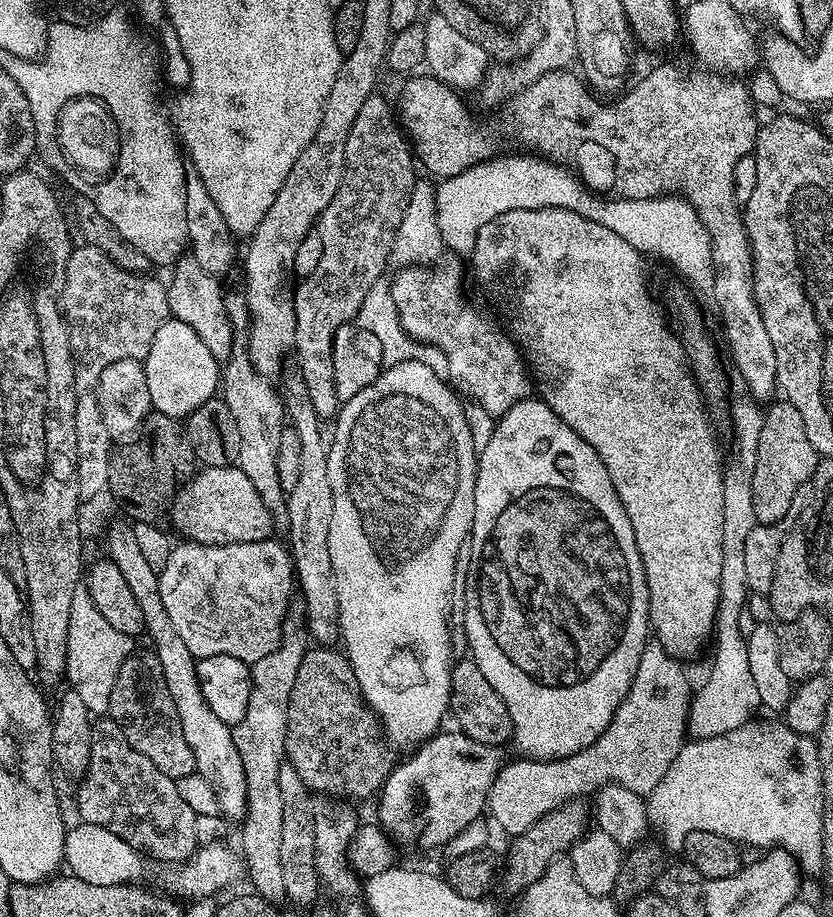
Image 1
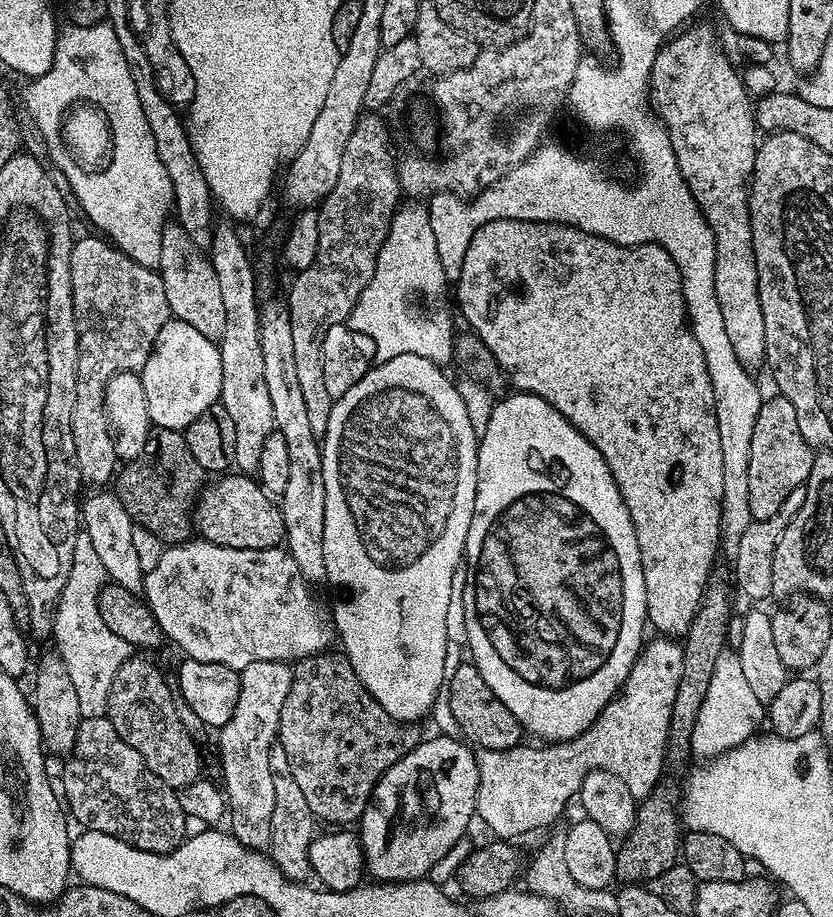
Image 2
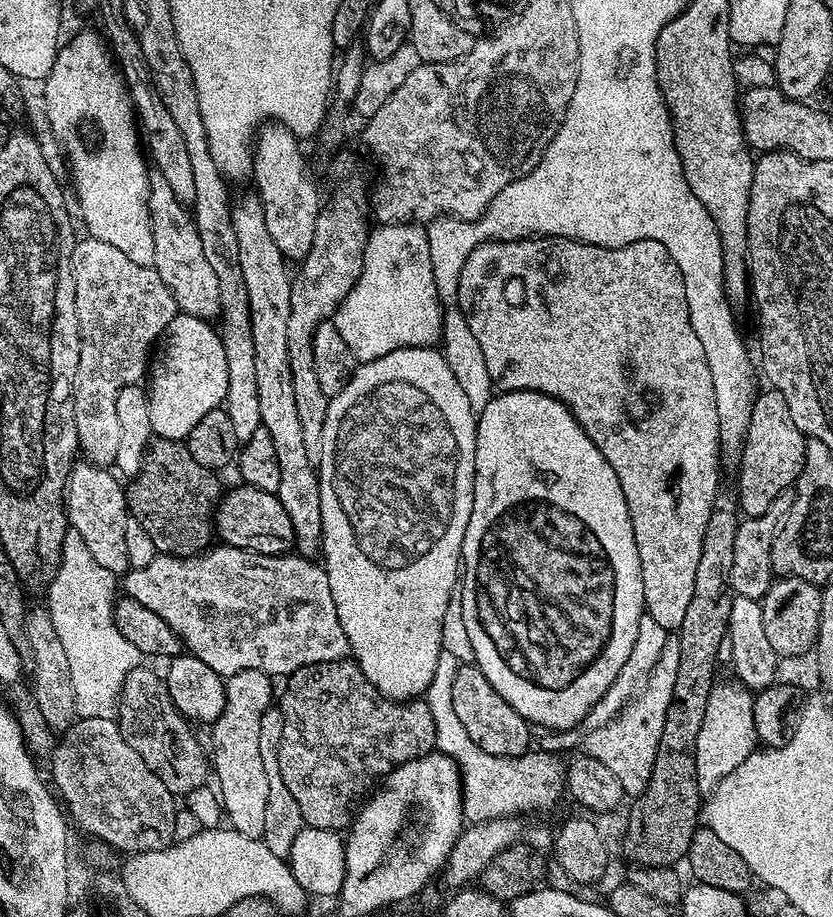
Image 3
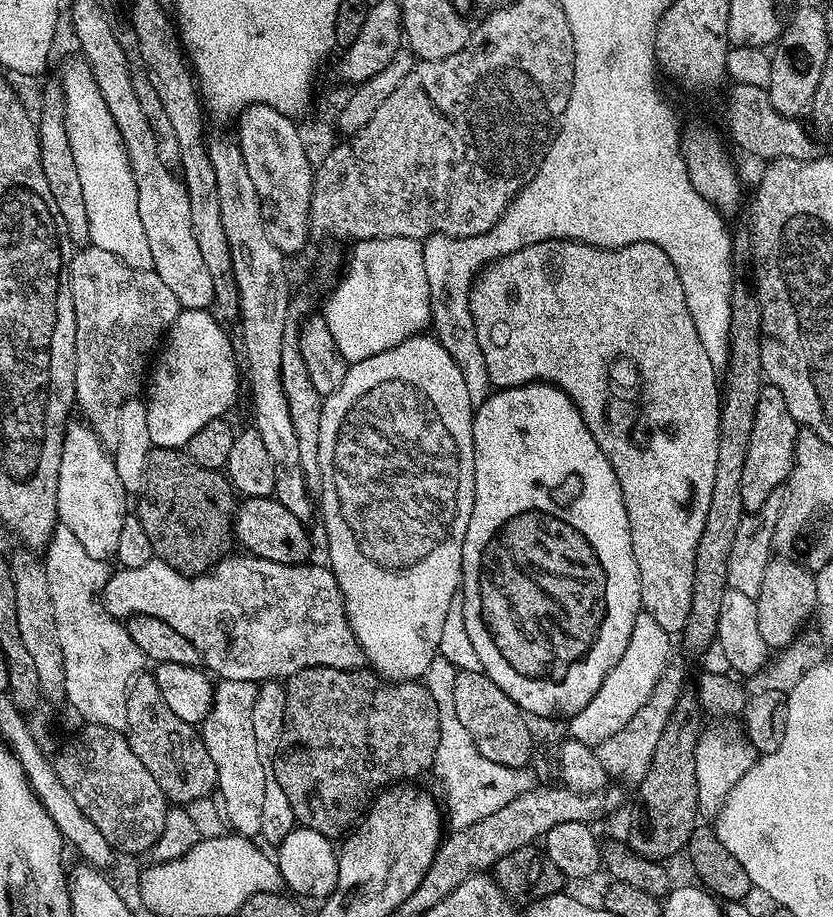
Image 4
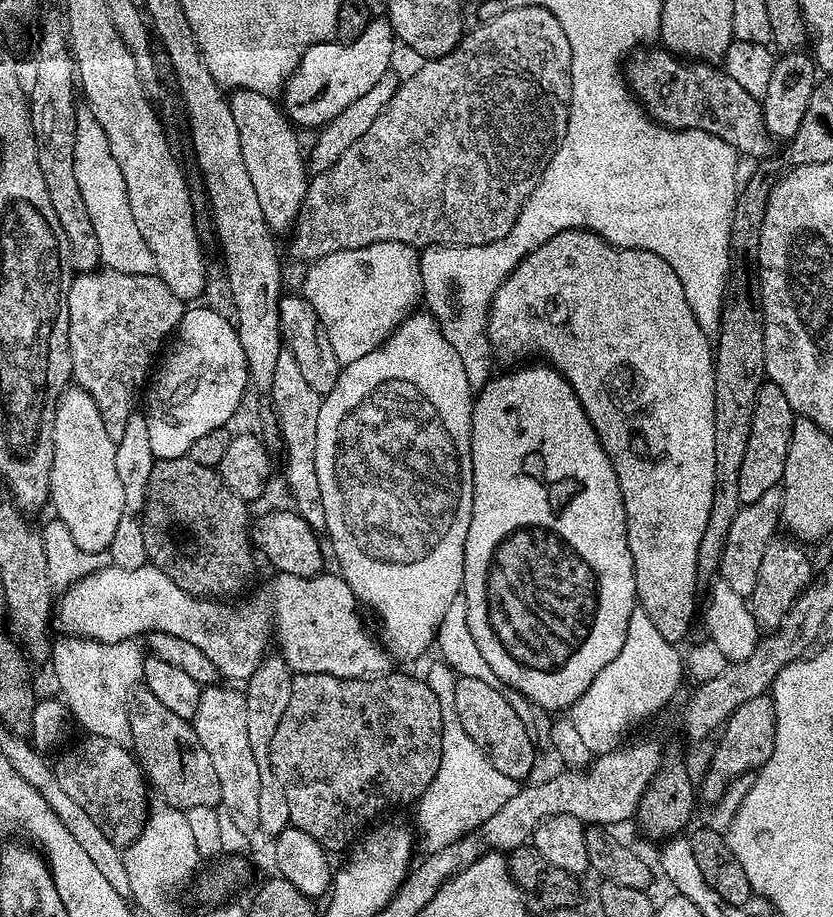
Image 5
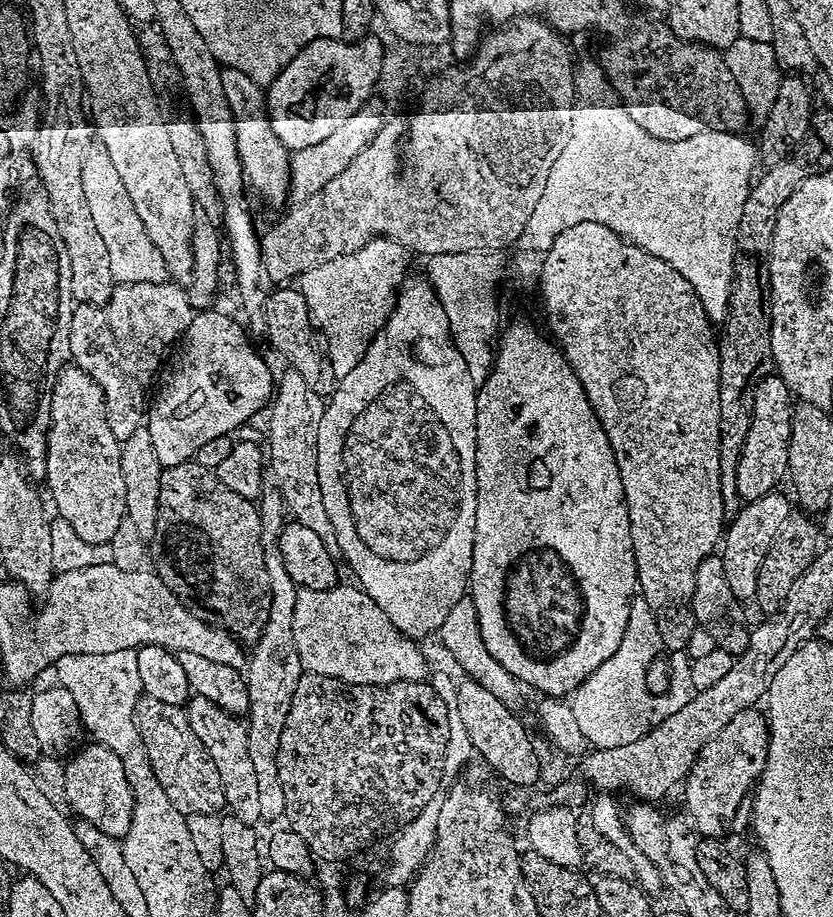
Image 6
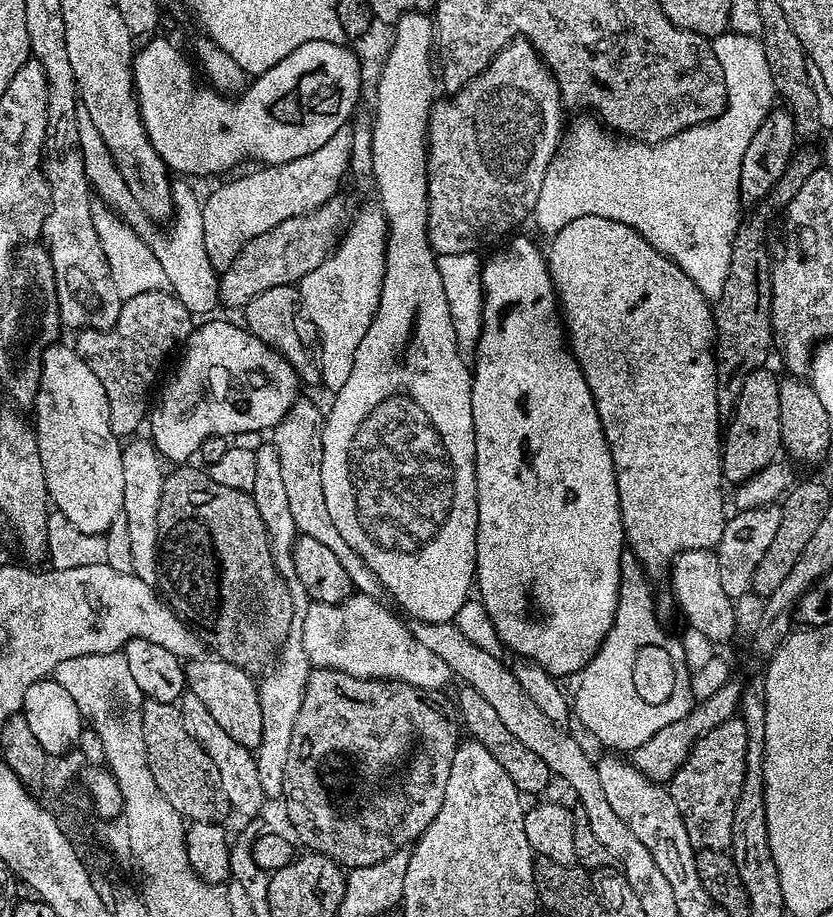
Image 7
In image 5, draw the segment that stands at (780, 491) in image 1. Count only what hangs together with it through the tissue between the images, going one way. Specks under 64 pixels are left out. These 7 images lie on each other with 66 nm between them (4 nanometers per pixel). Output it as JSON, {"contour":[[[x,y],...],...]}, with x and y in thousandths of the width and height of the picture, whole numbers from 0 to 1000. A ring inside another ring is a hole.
{"contour":[[[914,419],[903,453],[900,482],[896,482],[896,499],[891,499],[891,508],[886,513],[886,543],[890,551],[910,547],[920,534],[933,531],[940,525],[952,457],[953,450],[948,438],[944,438],[944,430],[939,430],[932,419]]]}

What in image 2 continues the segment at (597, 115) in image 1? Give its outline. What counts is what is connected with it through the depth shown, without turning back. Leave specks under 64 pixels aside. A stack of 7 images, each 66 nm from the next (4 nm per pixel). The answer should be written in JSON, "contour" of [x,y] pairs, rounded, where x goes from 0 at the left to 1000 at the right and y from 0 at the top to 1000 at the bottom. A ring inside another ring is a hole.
{"contour":[[[850,26],[825,31],[813,34],[792,49],[780,76],[780,112],[802,141],[819,194],[857,255],[862,334],[867,334],[872,365],[881,376],[881,386],[886,386],[886,395],[891,395],[893,401],[916,402],[920,397],[920,351],[915,351],[915,334],[910,325],[910,290],[905,281],[905,260],[898,228],[900,193],[910,160],[905,109],[886,74],[884,79],[885,71],[862,47],[862,35],[860,39],[858,33]]]}

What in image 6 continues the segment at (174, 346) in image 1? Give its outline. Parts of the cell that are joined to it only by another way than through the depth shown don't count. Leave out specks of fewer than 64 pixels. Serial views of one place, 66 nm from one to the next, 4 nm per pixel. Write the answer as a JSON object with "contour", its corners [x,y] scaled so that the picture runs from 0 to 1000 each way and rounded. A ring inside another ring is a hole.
{"contour":[[[236,339],[232,344],[228,356],[216,368],[210,381],[212,384],[206,393],[206,402],[202,406],[202,419],[193,421],[188,432],[186,429],[176,446],[175,466],[180,469],[180,479],[185,481],[185,495],[190,495],[193,511],[232,501],[235,492],[247,486],[247,482],[282,472],[282,467],[291,466],[329,431],[329,410],[322,407],[321,395],[298,372],[292,356],[281,346],[259,339]]]}

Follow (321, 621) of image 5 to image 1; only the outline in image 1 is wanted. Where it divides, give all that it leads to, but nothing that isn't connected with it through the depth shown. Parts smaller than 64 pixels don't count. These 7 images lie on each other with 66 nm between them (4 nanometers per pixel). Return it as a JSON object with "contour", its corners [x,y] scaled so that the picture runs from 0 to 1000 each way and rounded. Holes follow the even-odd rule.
{"contour":[[[331,587],[311,589],[310,591],[291,591],[289,593],[232,593],[229,591],[216,591],[208,597],[204,609],[199,609],[199,617],[191,621],[190,629],[194,661],[199,663],[199,670],[204,674],[204,678],[209,680],[209,687],[214,687],[214,696],[218,696],[218,700],[223,700],[223,704],[229,709],[232,715],[239,718],[242,715],[276,713],[276,718],[286,718],[301,726],[310,718],[319,718],[319,713],[324,713],[324,709],[329,709],[336,703],[339,678],[348,660],[352,658],[353,623],[352,610],[347,599],[340,592],[336,594]]]}

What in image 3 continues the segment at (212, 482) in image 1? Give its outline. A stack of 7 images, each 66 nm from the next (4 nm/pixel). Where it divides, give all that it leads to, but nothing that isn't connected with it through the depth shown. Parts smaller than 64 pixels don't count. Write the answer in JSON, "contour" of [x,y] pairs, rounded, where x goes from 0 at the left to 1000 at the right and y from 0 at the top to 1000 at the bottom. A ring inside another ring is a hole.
{"contour":[[[289,527],[280,537],[270,535],[257,559],[257,580],[276,598],[289,598],[297,602],[343,606],[354,599],[353,577],[348,564],[329,537],[301,532]]]}

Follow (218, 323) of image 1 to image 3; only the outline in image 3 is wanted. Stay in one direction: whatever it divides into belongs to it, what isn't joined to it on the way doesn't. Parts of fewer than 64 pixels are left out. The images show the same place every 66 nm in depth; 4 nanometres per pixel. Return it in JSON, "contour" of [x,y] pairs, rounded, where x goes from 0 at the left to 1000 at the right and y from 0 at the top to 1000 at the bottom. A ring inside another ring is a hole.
{"contour":[[[194,194],[181,197],[178,206],[178,228],[182,234],[182,254],[185,255],[185,286],[182,291],[199,308],[209,325],[212,337],[222,345],[232,345],[251,351],[264,344],[262,329],[262,302],[247,282],[242,273],[242,260],[238,260],[230,232],[199,203]]]}

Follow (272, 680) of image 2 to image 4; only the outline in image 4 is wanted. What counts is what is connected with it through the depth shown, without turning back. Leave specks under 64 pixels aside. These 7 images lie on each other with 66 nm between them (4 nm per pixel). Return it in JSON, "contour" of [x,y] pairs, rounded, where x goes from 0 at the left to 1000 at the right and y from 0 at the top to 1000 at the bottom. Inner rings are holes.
{"contour":[[[261,740],[255,752],[255,769],[242,791],[242,806],[252,822],[252,831],[257,831],[268,892],[282,911],[299,914],[311,913],[315,905],[315,869],[319,866],[319,848],[323,845],[319,841],[319,829],[312,826],[316,824],[315,818],[305,805],[305,792],[300,780],[305,774],[307,752],[309,747],[300,742]]]}

